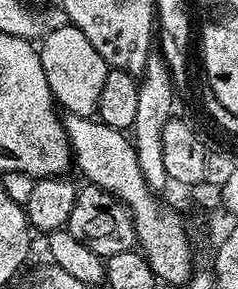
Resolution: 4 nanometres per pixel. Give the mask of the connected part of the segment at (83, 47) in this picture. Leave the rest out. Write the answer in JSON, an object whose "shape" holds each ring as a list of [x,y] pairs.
{"shape":[[[63,25],[57,30],[49,29],[39,43],[42,72],[46,72],[46,84],[50,84],[52,97],[61,111],[90,118],[96,114],[98,96],[102,96],[102,84],[106,84],[110,67],[102,56],[98,56],[94,44],[82,36],[77,26]]]}

